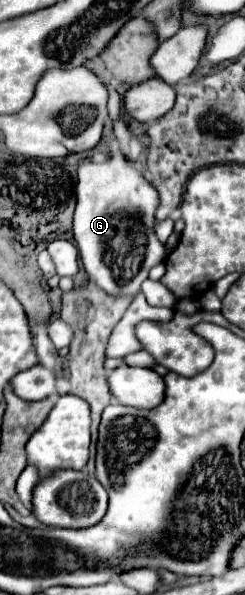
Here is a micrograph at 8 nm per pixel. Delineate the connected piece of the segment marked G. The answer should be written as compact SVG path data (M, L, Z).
M122 155L106 163L84 163L78 169L74 241L88 279L112 297L140 293L148 271L164 261L164 245L154 235L156 201L156 189Z

